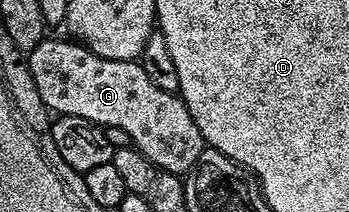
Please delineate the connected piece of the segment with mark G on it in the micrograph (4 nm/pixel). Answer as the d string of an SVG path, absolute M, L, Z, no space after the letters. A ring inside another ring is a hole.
M46 38L38 42L38 46L34 46L34 50L26 56L34 86L38 86L38 94L49 113L86 118L104 128L119 126L121 130L126 130L126 134L130 134L132 147L137 148L146 158L150 158L154 166L177 174L187 174L196 165L200 155L206 151L206 145L198 126L194 126L194 118L190 118L190 110L179 95L154 86L143 63L135 60L111 60L99 56L97 52L91 52L75 39L67 39Z

